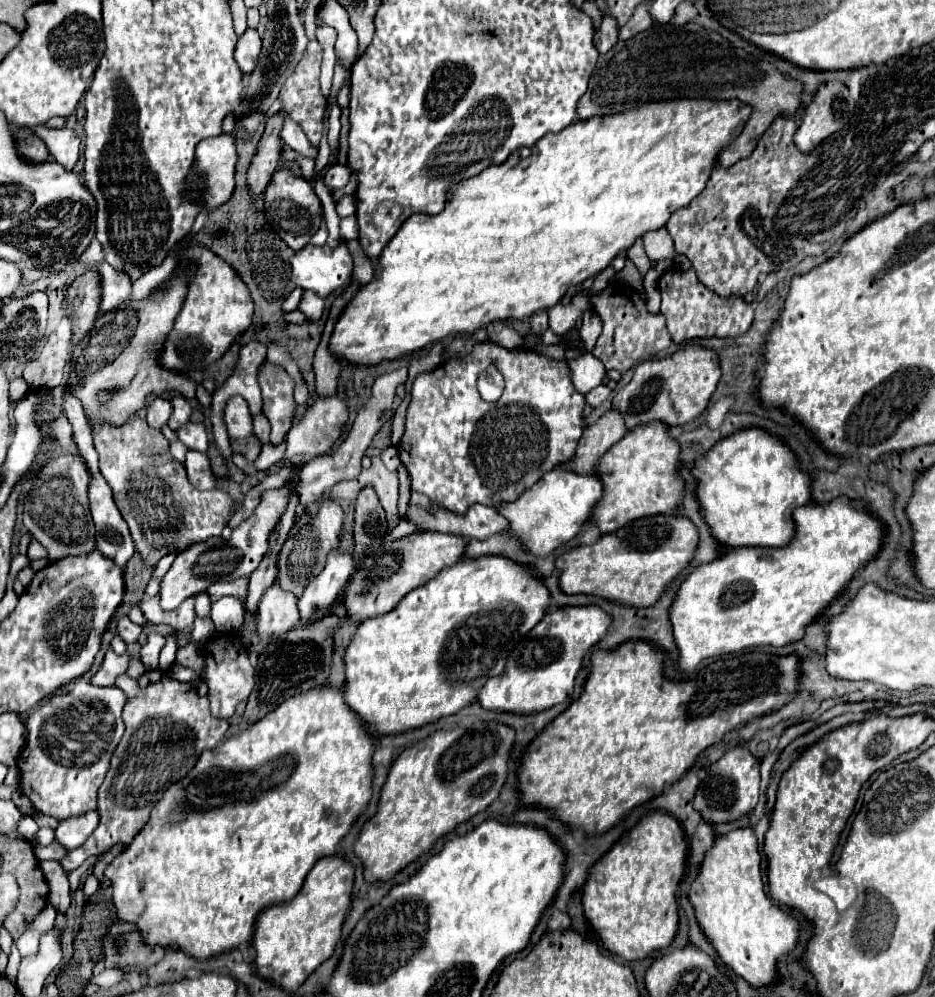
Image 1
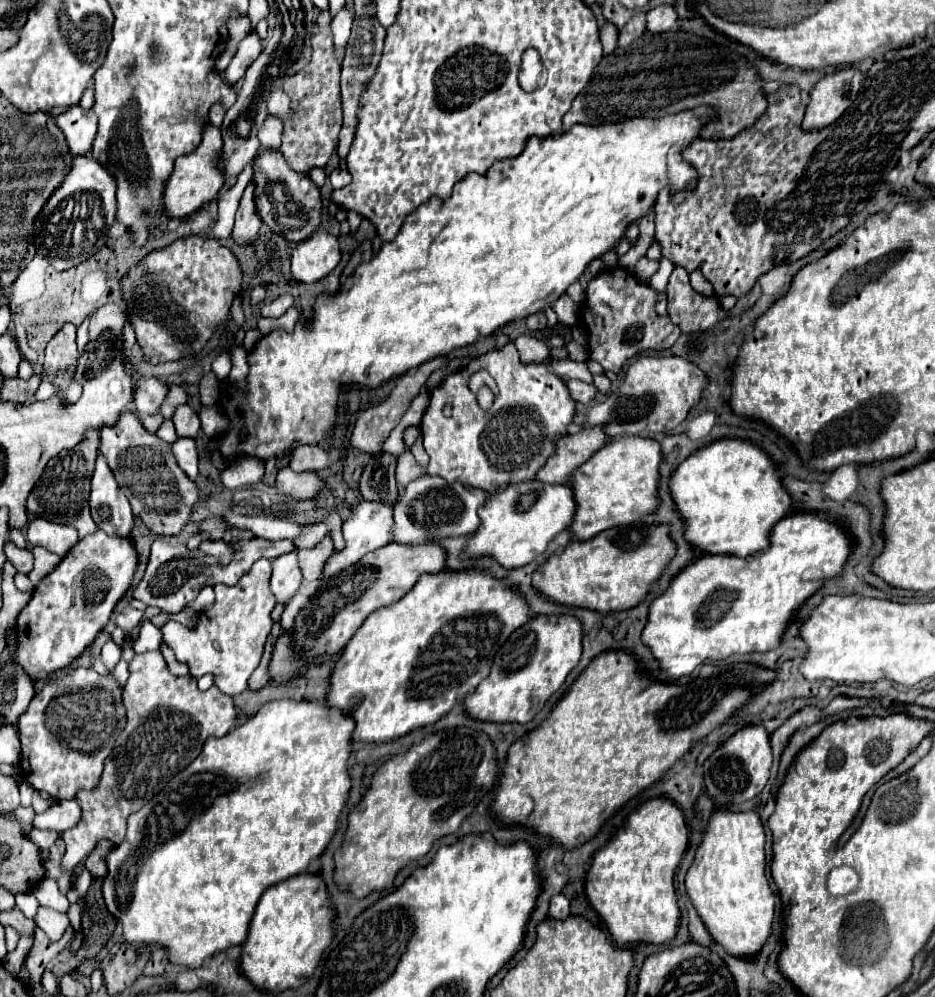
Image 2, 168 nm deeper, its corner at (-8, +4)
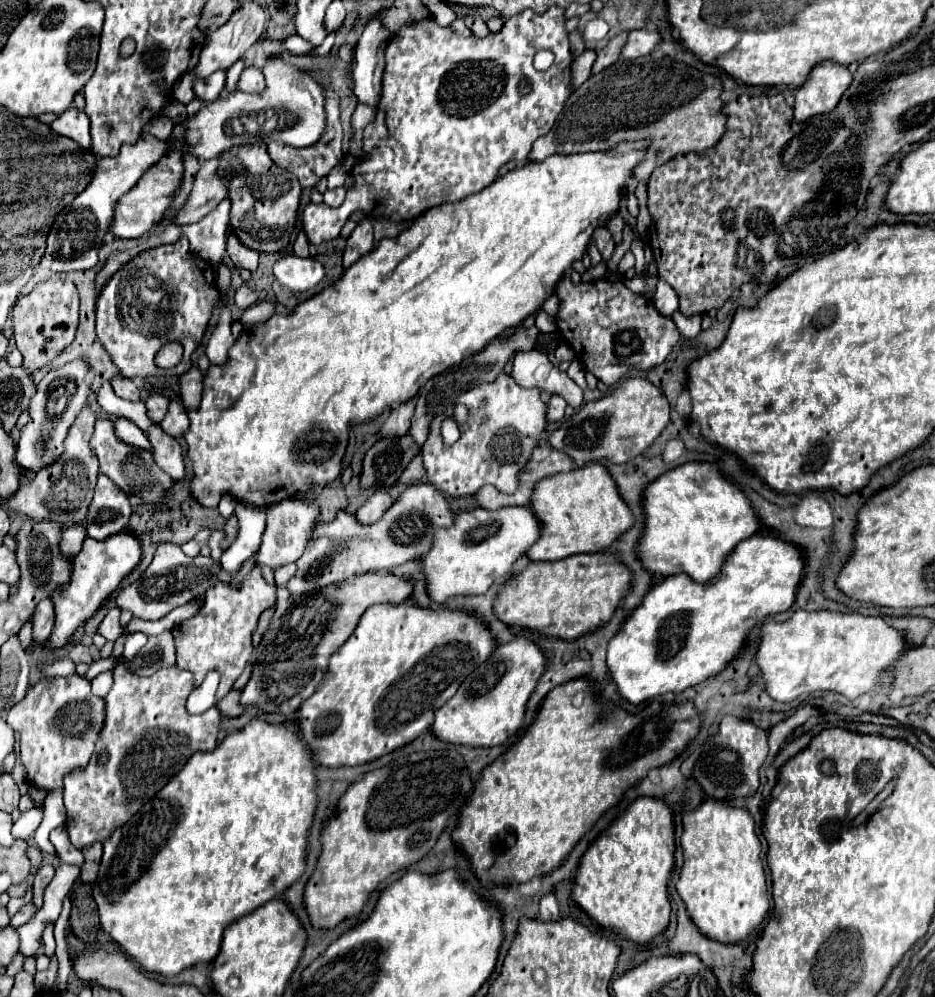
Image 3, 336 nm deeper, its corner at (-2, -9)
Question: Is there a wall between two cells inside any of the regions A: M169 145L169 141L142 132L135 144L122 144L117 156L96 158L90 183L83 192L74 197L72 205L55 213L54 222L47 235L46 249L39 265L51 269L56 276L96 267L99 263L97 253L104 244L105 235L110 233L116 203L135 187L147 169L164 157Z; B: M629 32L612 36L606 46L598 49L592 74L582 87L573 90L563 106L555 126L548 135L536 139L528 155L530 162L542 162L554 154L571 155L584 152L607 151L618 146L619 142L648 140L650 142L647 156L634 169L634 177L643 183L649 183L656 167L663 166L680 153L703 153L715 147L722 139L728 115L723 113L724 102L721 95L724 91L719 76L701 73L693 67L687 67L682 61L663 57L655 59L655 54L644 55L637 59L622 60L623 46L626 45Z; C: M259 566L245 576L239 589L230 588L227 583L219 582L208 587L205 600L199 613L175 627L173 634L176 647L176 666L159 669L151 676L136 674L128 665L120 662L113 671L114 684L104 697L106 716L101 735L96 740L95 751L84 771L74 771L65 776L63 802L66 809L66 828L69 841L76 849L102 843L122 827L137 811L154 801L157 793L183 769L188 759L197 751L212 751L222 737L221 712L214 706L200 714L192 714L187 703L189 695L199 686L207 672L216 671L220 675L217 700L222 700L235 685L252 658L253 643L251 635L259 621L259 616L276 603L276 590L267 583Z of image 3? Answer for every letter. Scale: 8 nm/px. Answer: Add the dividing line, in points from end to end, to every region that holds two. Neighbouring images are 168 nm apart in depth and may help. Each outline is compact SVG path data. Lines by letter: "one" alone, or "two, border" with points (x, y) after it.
A: one
B: two, border (620, 59), (606, 66), (592, 74)
C: two, border (176, 666), (186, 669), (196, 685)

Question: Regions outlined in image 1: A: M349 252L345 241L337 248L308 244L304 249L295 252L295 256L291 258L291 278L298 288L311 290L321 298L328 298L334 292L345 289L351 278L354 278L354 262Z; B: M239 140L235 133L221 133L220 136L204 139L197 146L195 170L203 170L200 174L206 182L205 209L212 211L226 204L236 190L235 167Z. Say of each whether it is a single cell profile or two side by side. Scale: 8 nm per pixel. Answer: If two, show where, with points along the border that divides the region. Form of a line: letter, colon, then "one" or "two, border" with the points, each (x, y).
A: one
B: one

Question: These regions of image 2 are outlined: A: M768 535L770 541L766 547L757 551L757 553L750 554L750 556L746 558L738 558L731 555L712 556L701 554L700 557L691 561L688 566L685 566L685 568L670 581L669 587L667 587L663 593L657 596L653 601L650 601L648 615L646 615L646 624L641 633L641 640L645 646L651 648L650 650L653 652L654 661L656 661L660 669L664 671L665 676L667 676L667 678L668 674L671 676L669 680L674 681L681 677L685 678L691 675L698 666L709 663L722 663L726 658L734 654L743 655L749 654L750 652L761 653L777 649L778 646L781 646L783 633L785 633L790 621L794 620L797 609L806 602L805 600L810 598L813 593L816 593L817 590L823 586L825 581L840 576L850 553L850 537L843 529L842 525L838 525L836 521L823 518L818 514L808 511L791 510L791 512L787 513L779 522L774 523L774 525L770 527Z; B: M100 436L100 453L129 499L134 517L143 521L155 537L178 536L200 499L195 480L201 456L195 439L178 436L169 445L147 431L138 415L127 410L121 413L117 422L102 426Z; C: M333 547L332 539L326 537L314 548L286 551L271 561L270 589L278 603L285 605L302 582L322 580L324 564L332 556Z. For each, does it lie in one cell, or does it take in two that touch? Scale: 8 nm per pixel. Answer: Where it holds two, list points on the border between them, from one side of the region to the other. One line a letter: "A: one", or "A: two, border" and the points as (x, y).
A: one
B: two, border (170, 444), (170, 449), (176, 463), (194, 481)
C: two, border (297, 550), (297, 563), (303, 581)

